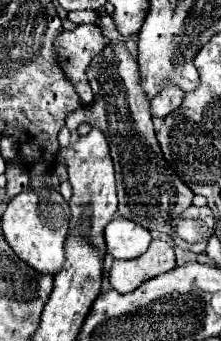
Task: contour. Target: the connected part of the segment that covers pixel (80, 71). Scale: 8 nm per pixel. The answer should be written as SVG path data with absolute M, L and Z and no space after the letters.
M96 23L90 25L78 25L72 31L62 31L54 39L56 55L62 59L62 71L74 85L80 101L84 107L90 107L94 101L92 89L88 85L88 79L84 75L88 63L108 45L110 41L102 35L100 27Z

